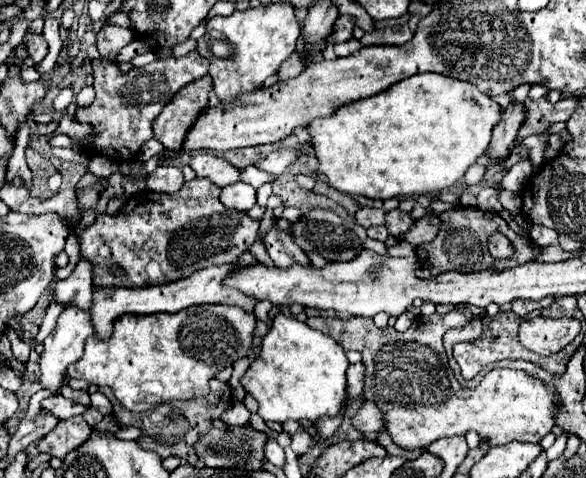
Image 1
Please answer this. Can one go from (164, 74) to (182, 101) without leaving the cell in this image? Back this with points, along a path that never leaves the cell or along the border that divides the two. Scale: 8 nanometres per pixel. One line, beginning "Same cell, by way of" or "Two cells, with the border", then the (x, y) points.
Two cells, with the border (154, 137), (154, 119), (170, 103), (172, 97), (182, 87), (188, 86), (188, 83), (196, 82), (196, 79), (201, 79), (209, 74)

